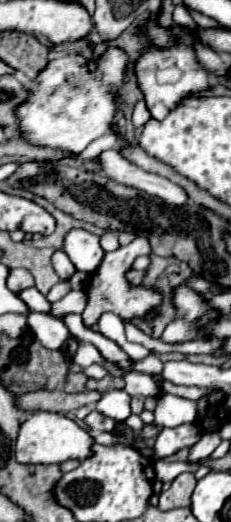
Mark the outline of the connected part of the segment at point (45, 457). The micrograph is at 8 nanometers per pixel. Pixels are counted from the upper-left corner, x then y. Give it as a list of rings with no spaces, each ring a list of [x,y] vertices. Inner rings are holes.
[[[34,411],[22,425],[16,443],[18,463],[64,463],[68,459],[86,459],[90,455],[92,437],[80,429],[72,419],[52,411]]]

